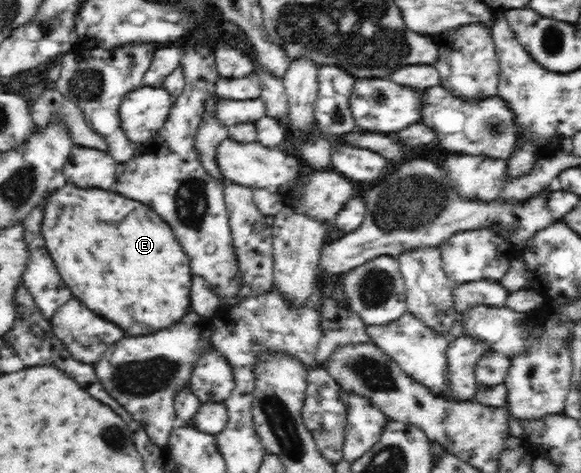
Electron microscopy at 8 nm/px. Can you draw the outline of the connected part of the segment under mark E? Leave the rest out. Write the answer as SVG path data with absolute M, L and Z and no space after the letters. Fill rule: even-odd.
M65 181L60 187L54 187L52 191L47 193L43 202L40 234L44 237L45 248L48 249L60 276L66 282L66 286L72 290L76 299L80 298L80 302L86 306L92 306L92 310L100 310L100 314L104 314L104 318L112 318L112 322L120 322L120 327L126 336L154 334L158 330L172 326L174 322L180 322L180 319L184 319L192 311L190 308L190 286L194 274L190 272L188 255L184 252L183 246L176 240L171 226L150 206L146 206L139 199L128 198L126 195L119 194L118 191L110 191L106 187L91 185L82 187L71 181Z

